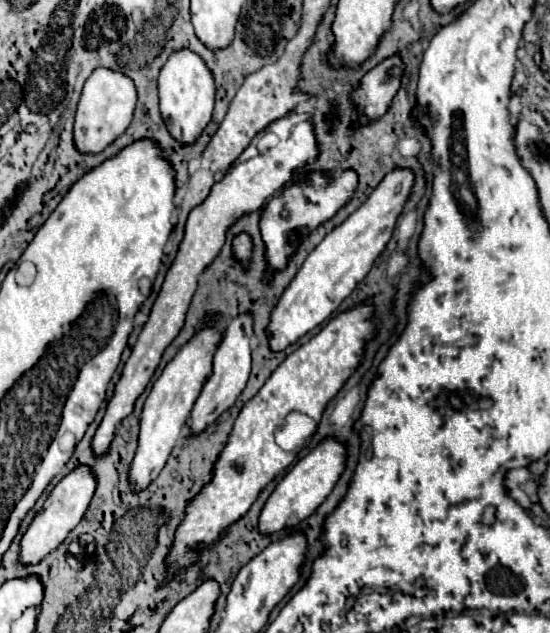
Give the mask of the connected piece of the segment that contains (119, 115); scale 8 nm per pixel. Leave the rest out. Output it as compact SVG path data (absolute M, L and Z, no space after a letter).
M97 68L87 78L81 100L79 100L79 106L77 106L75 128L73 128L75 148L79 148L79 152L87 152L87 154L103 152L131 124L135 102L137 102L137 90L131 82L131 78L127 78L121 72L113 72L113 70L107 70L107 68Z

